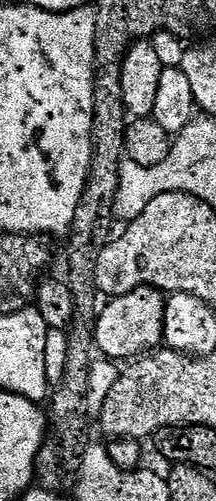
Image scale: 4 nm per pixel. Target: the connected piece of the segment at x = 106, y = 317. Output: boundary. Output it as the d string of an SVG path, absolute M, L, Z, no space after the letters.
M139 288L130 294L111 297L108 305L99 309L96 318L94 344L101 357L113 362L131 361L164 344L165 293L157 288Z

